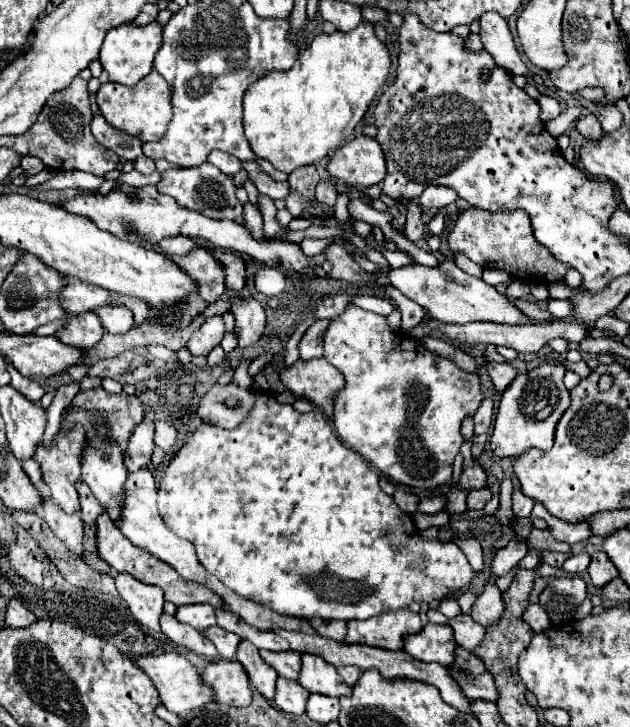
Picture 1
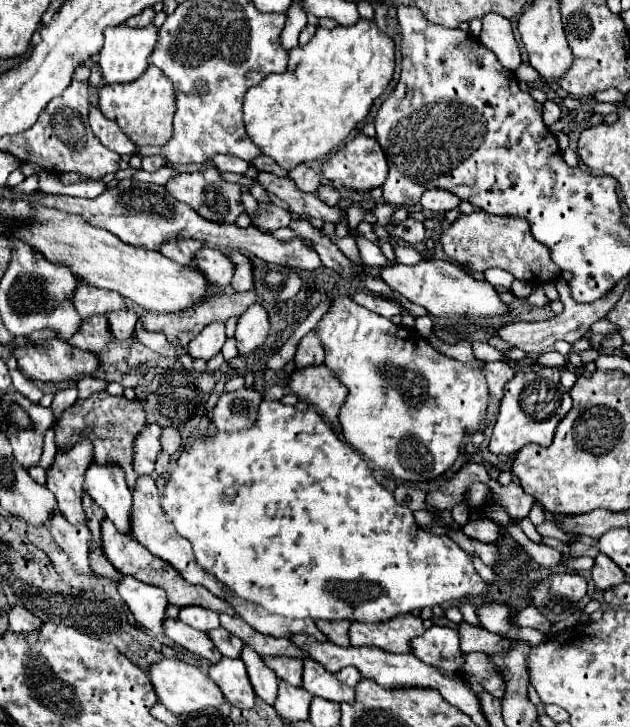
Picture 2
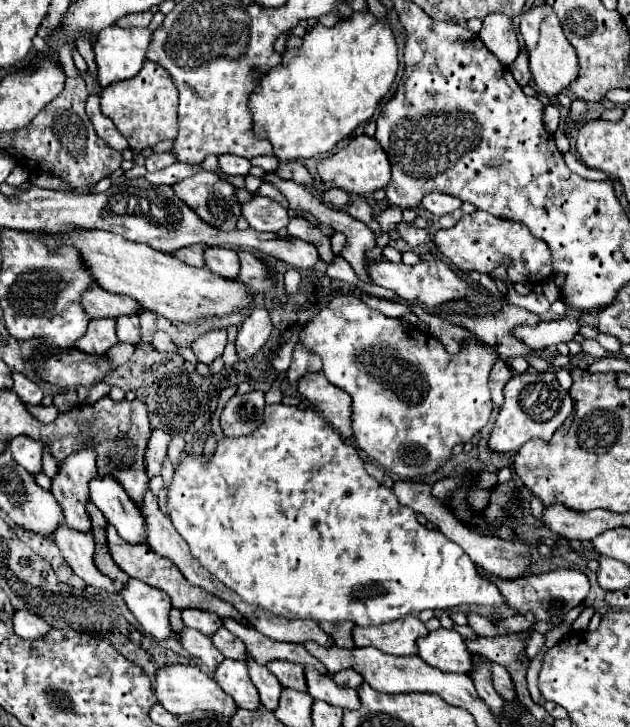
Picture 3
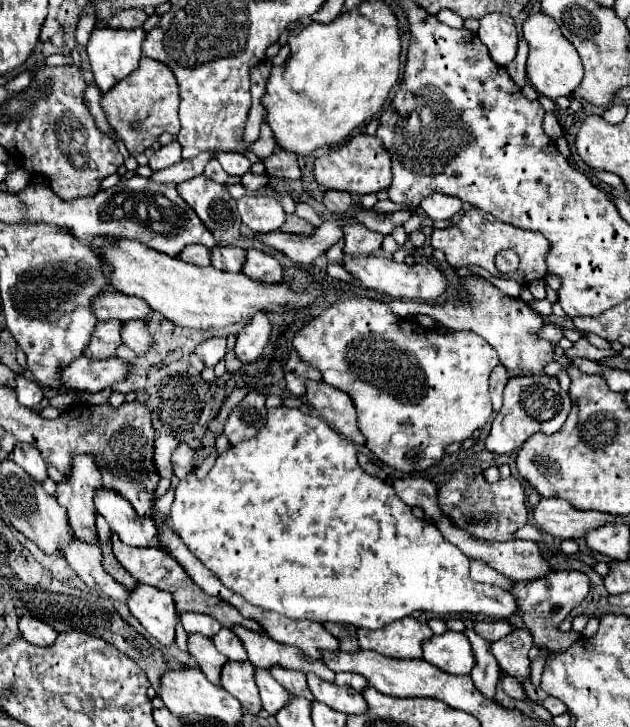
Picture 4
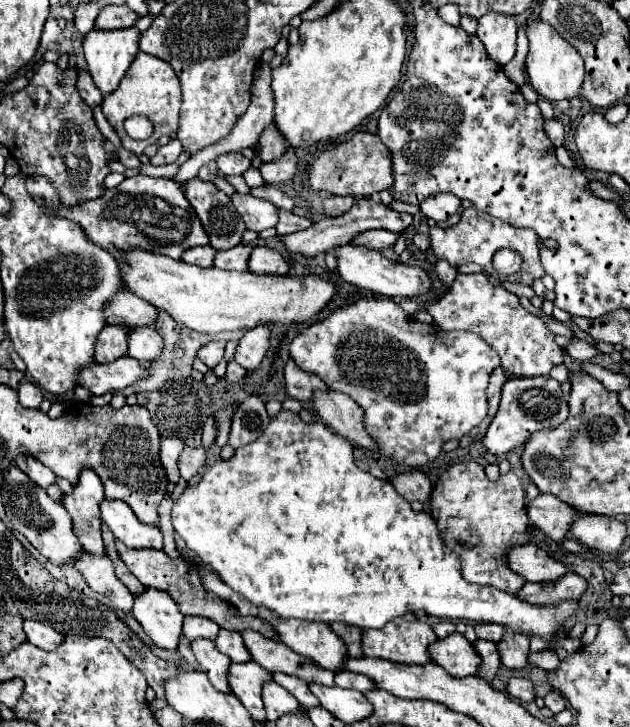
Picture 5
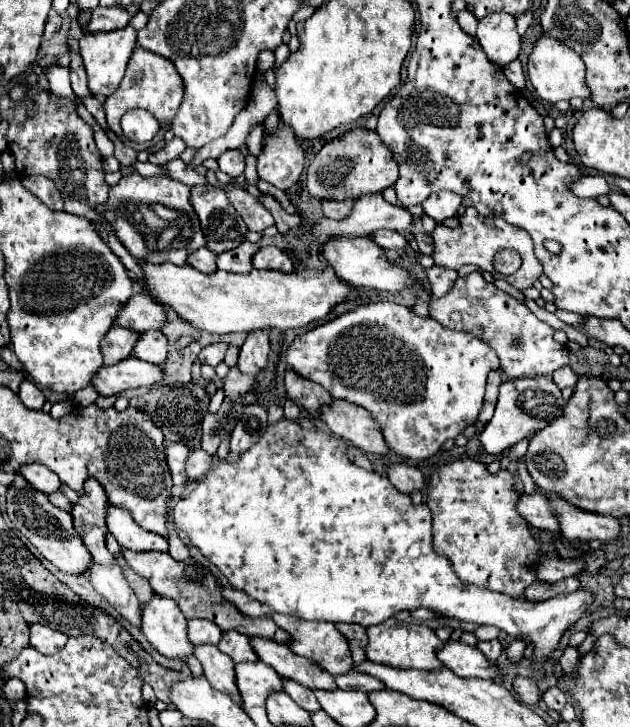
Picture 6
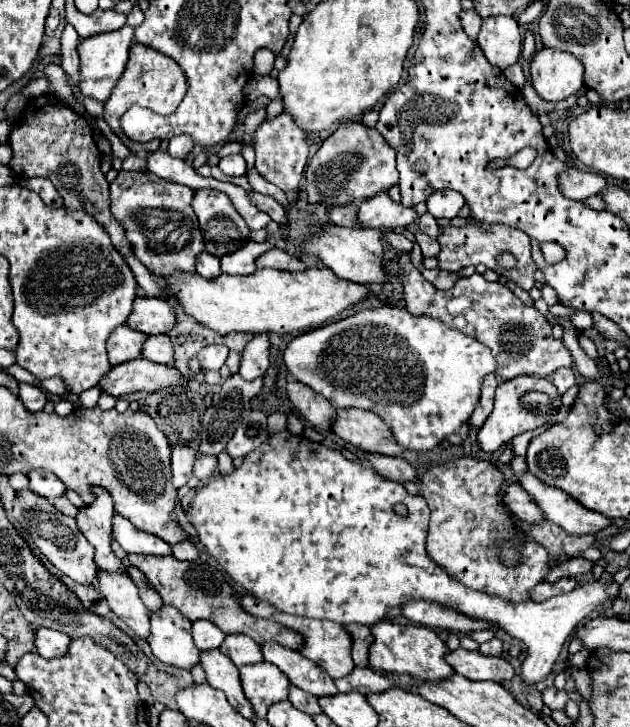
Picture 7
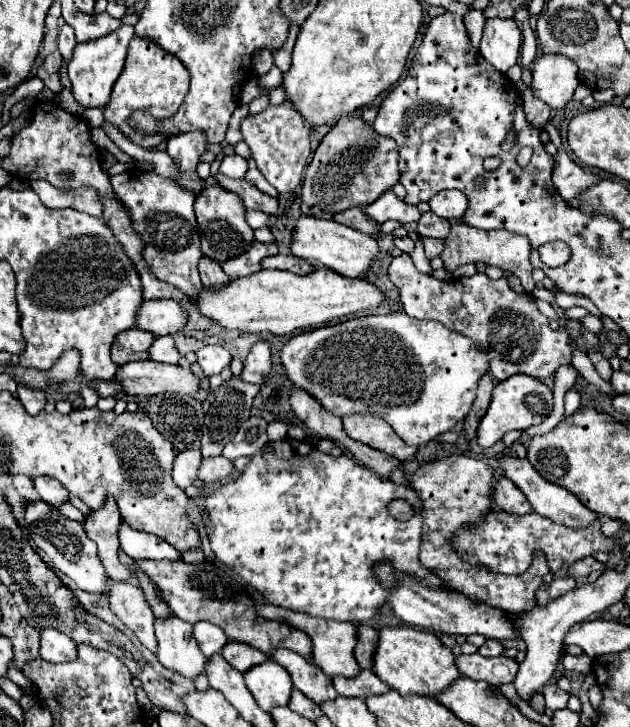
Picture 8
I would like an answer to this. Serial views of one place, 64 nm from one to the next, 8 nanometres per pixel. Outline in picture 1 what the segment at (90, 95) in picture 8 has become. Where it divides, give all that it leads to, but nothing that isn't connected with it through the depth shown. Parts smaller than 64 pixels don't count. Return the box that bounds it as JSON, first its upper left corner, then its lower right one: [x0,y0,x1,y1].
[100,22,162,86]

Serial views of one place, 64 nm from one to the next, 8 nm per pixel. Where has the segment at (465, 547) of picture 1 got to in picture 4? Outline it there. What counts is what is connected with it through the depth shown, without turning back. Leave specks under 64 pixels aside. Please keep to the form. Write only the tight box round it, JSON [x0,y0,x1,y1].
[510,570,590,652]

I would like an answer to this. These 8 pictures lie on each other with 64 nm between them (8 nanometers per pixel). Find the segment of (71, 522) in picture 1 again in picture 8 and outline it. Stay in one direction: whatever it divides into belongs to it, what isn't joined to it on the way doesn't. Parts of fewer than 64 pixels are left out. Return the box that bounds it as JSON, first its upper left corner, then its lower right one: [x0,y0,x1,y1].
[108,580,156,654]

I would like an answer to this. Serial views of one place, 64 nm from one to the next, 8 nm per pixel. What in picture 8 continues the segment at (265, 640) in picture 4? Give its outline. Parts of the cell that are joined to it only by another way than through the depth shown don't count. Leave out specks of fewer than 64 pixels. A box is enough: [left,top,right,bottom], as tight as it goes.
[270,648,338,704]

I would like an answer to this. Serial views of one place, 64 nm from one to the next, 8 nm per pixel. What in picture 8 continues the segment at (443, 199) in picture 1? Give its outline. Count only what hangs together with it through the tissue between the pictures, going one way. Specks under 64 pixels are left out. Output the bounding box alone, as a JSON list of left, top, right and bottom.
[430,190,468,220]

